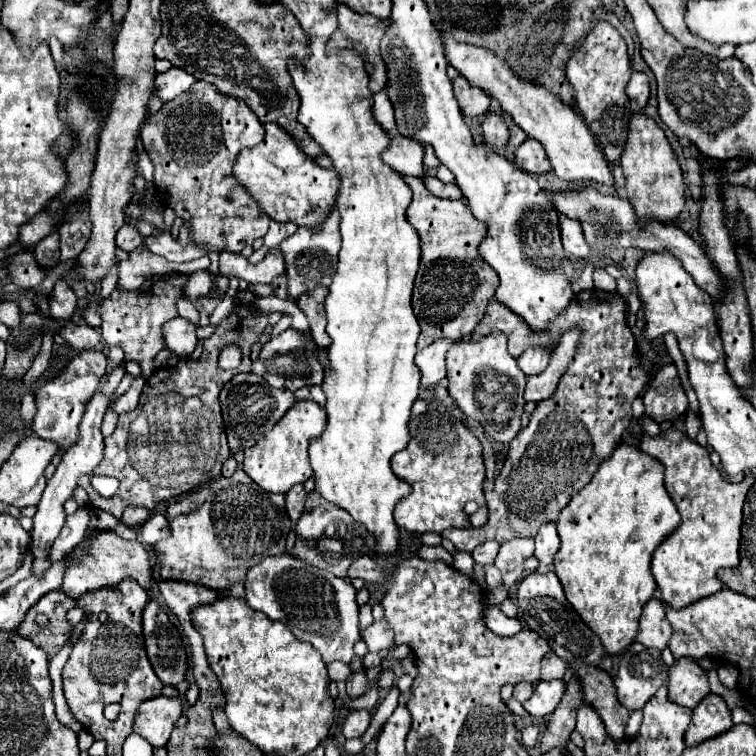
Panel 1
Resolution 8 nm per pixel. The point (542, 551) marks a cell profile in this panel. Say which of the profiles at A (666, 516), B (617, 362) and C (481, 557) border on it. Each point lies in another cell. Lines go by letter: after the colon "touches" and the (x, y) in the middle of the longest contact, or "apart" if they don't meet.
A: touches (559, 542)
B: touches (542, 525)
C: apart

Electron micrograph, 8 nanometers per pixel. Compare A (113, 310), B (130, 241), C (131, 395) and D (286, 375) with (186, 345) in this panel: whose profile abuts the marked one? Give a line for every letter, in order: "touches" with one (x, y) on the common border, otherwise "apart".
A: touches (161, 329)
B: apart
C: apart
D: apart

